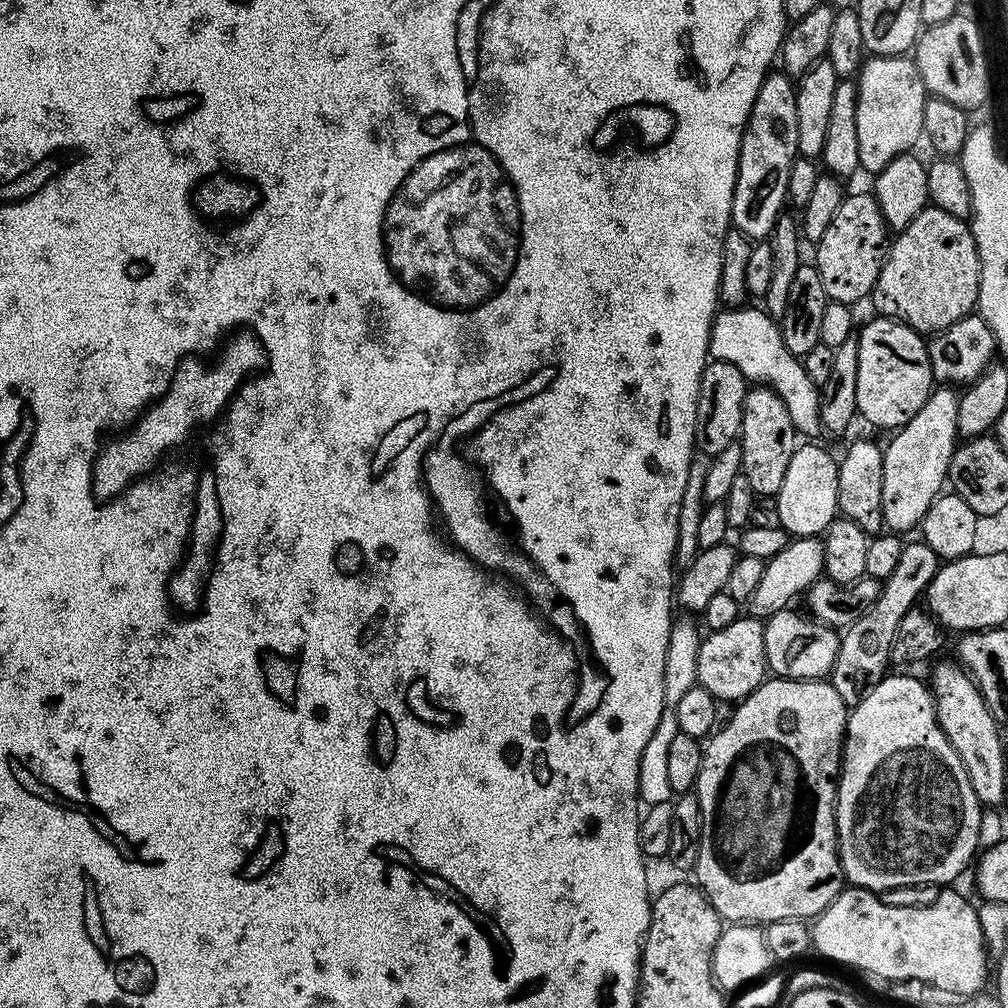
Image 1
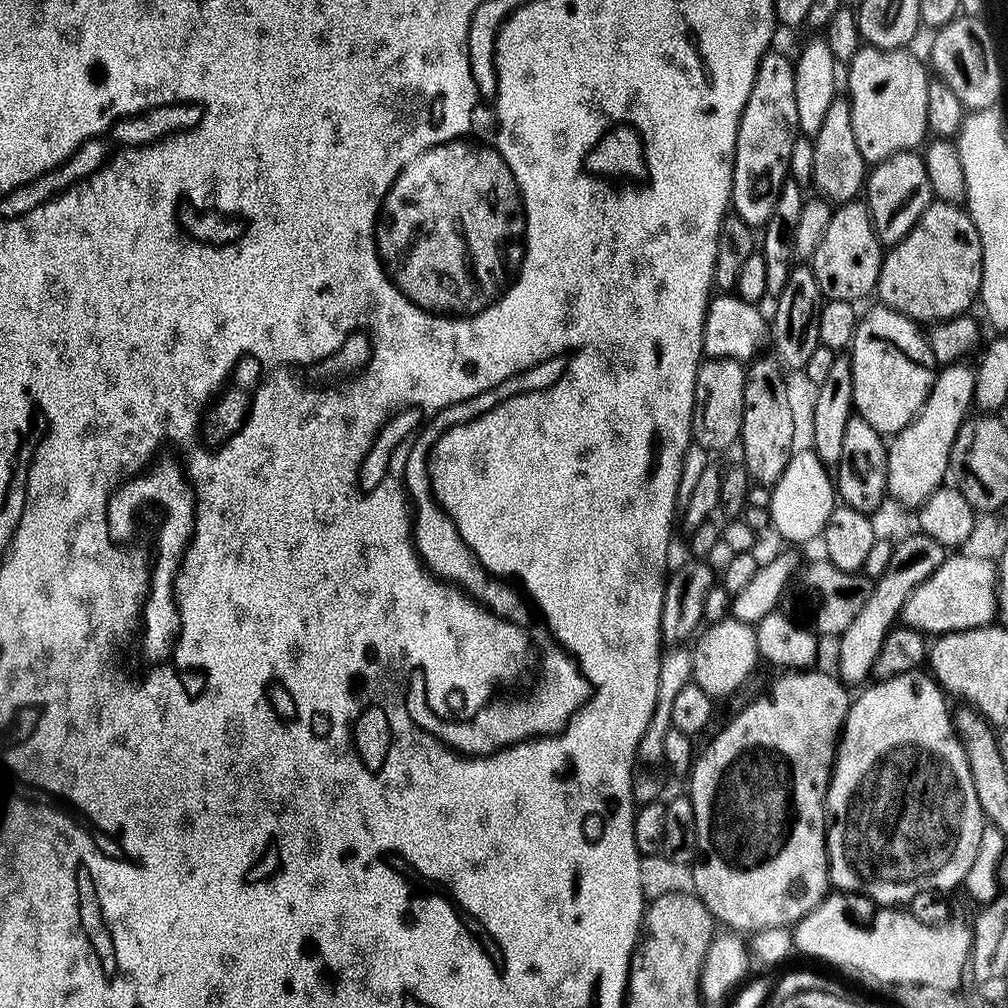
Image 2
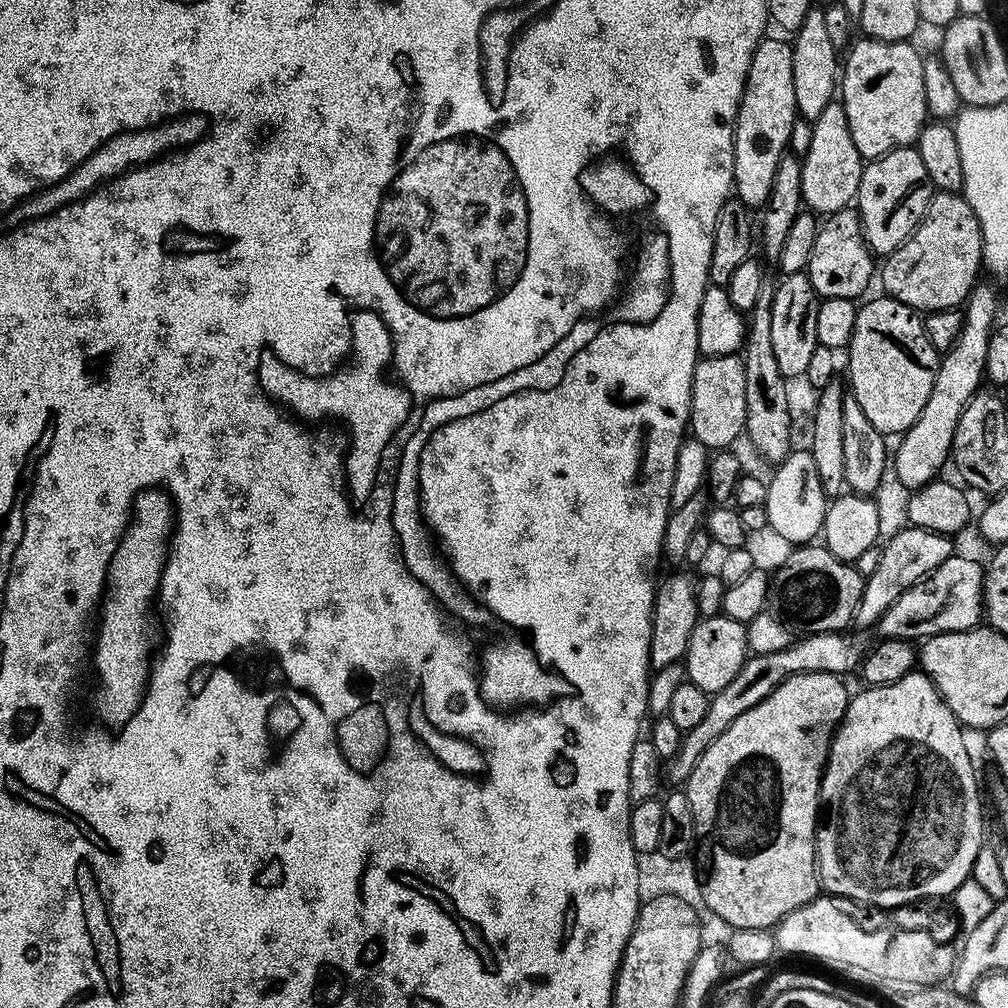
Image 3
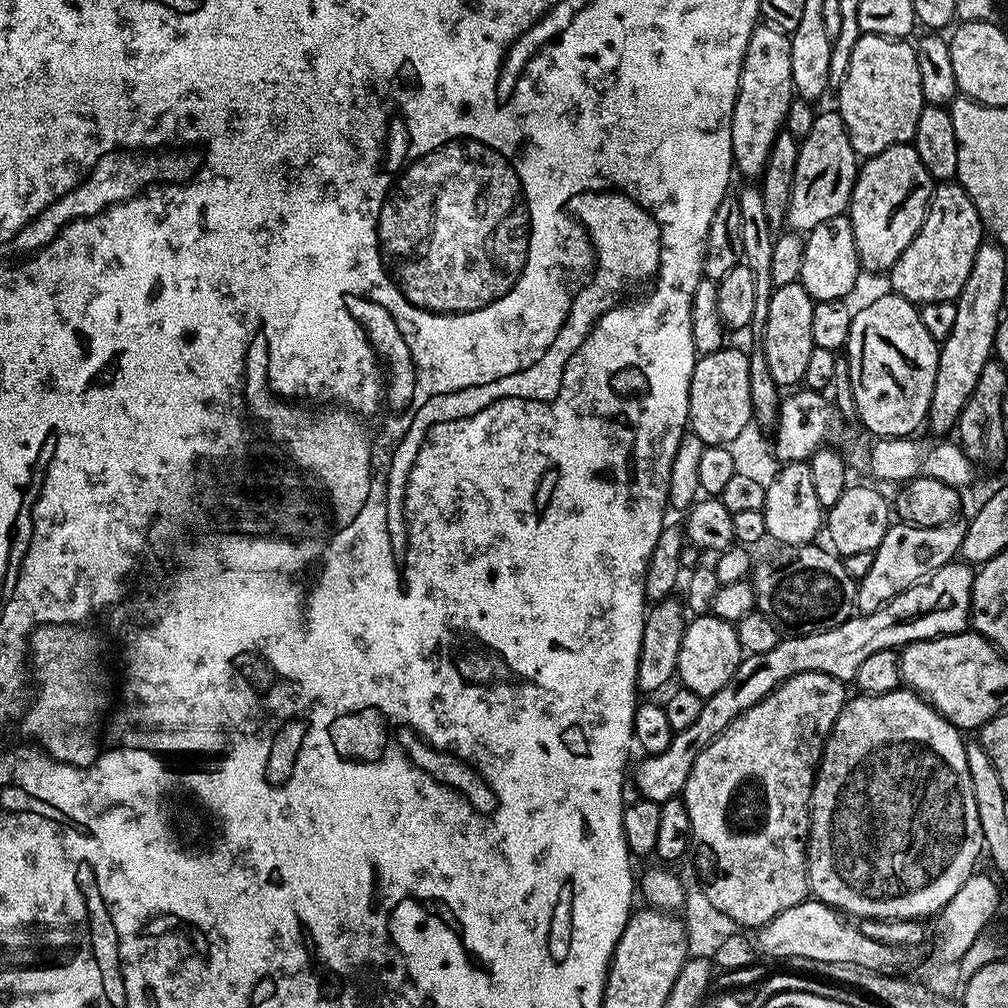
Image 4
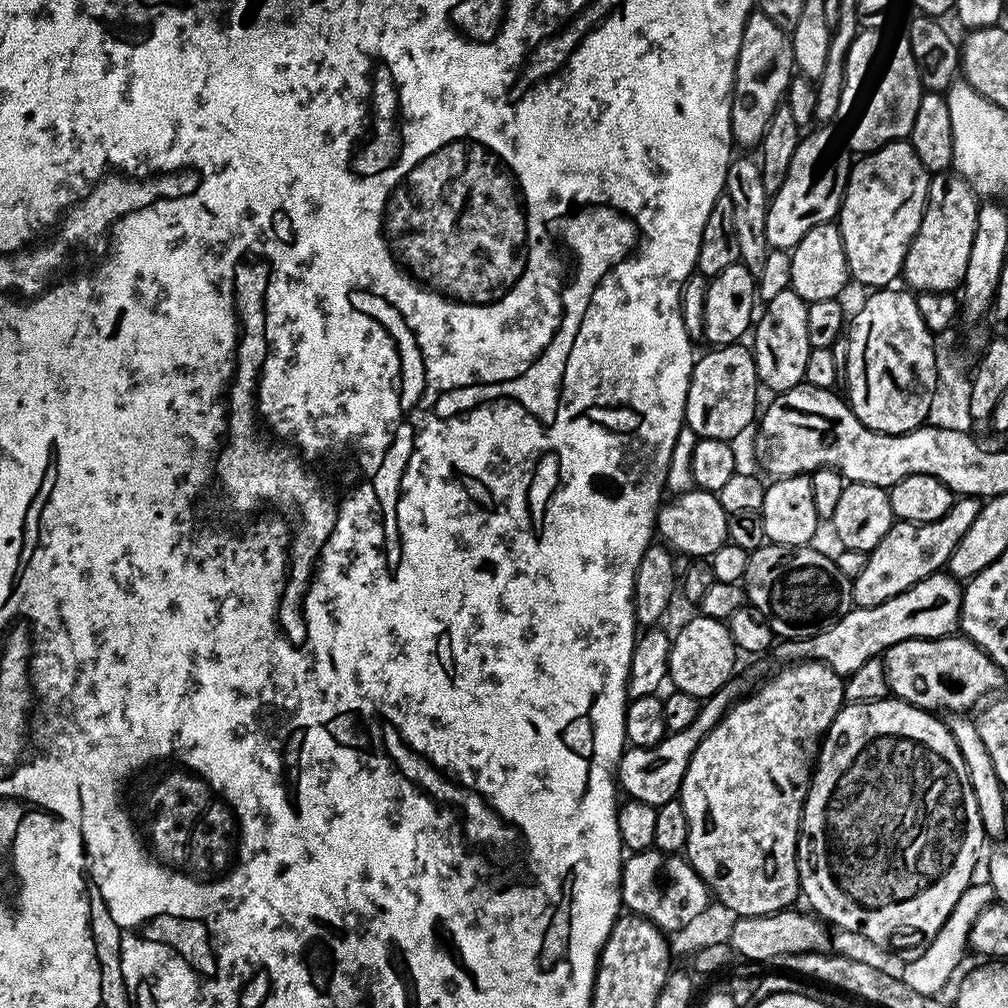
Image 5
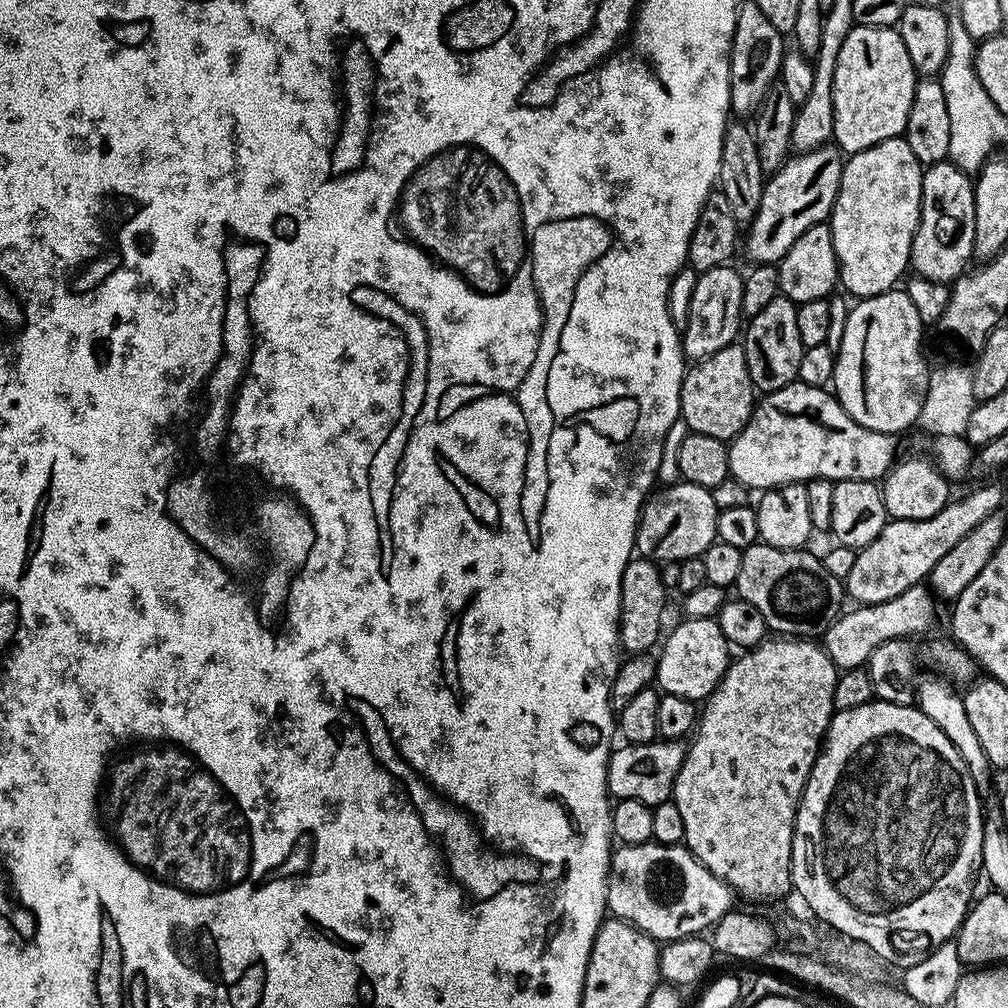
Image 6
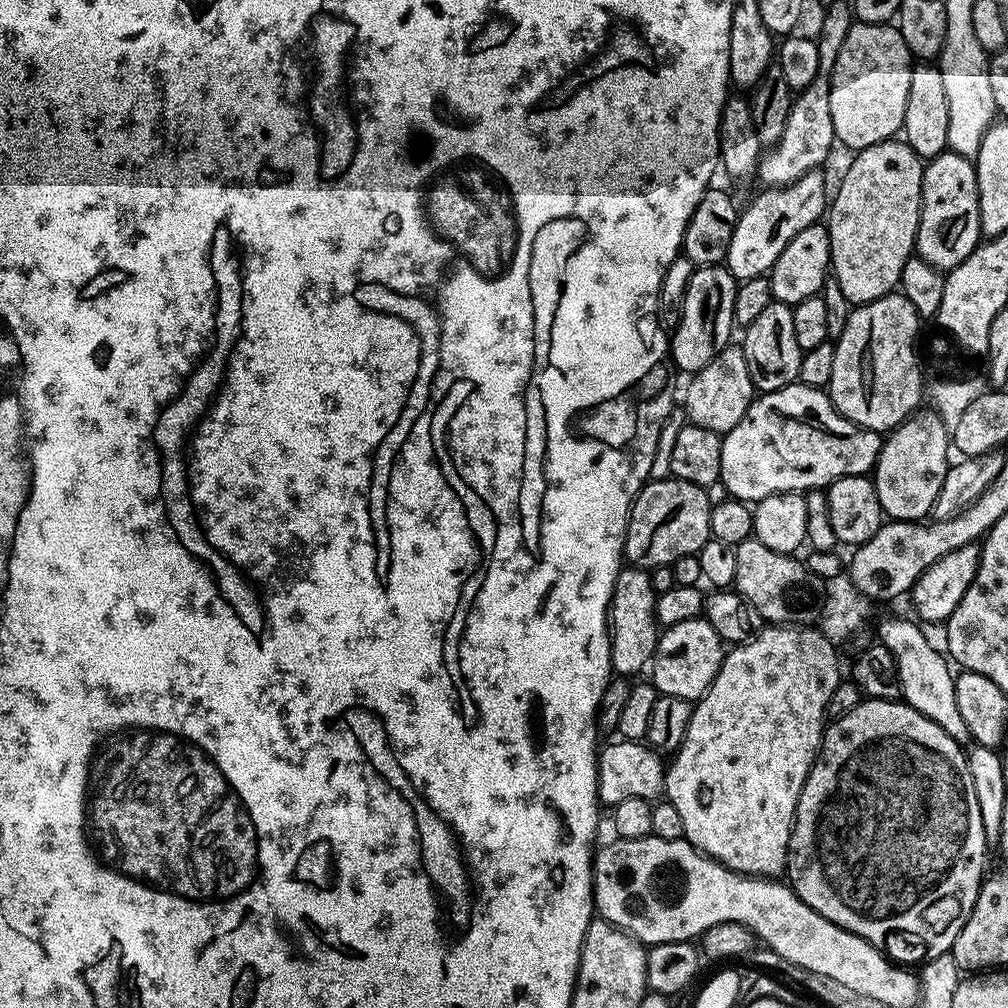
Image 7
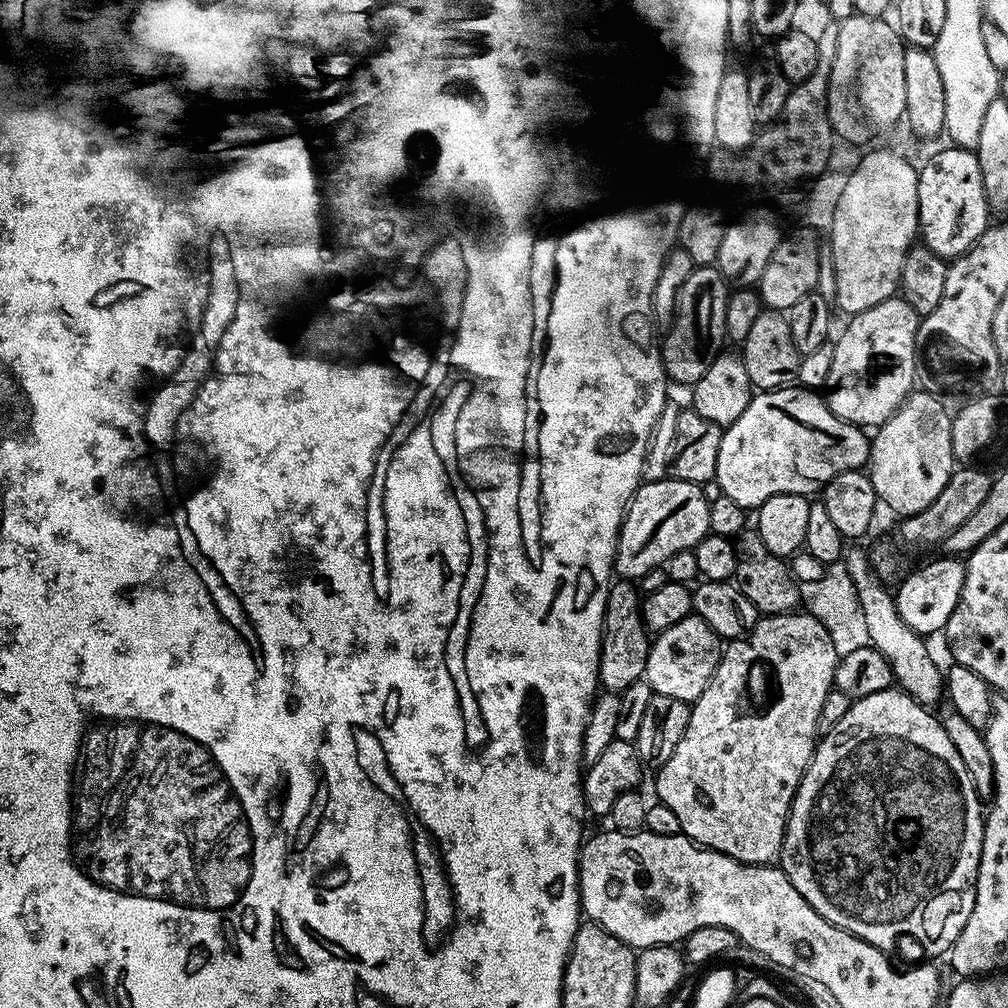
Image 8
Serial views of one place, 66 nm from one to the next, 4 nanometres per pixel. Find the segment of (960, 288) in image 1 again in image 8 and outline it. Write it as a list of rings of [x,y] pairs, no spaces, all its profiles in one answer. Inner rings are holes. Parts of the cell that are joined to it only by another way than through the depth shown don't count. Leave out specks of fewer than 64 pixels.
[[[947,146],[936,152],[918,171],[919,239],[923,247],[934,250],[949,262],[967,250],[988,229],[990,209],[982,182],[982,170],[975,151],[959,146]]]

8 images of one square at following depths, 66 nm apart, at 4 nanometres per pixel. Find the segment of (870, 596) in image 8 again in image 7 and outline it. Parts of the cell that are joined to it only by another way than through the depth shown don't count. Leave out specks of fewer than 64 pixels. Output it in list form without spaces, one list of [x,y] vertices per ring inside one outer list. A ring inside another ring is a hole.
[[[884,620],[880,624],[880,636],[878,636],[879,643],[884,644],[886,650],[890,650],[896,663],[903,703],[918,710],[918,714],[930,718],[930,722],[942,726],[942,730],[946,730],[950,738],[954,738],[957,742],[967,741],[969,734],[966,730],[966,722],[962,714],[958,714],[958,698],[954,698],[956,685],[954,672],[948,669],[949,661],[945,653],[941,649],[940,653],[928,641],[927,634],[919,628],[921,625],[916,624],[911,624],[908,620]]]

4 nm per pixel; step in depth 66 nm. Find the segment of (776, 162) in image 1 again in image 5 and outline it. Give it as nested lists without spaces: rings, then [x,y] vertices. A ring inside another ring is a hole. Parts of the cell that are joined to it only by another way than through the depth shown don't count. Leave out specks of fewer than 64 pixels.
[[[754,10],[748,15],[746,26],[742,30],[742,46],[738,50],[738,62],[732,87],[732,139],[737,145],[755,149],[762,134],[766,134],[768,120],[772,111],[781,107],[788,90],[788,84],[794,77],[792,63],[792,42],[789,33],[783,32],[766,14]]]

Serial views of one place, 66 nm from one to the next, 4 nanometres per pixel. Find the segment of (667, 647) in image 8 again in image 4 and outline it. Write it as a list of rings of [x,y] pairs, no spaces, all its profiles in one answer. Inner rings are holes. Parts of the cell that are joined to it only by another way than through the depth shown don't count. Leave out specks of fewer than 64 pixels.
[[[714,615],[692,616],[684,625],[682,650],[678,650],[676,676],[683,687],[694,690],[702,697],[713,696],[738,670],[742,659],[742,649],[738,642],[736,625],[731,620],[723,620]]]

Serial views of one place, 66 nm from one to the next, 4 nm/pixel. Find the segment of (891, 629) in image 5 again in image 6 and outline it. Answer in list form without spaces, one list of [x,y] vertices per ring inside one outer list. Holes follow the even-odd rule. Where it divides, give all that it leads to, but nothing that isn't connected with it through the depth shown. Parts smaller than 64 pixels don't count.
[[[918,583],[898,594],[898,598],[890,598],[881,604],[853,607],[853,612],[845,611],[822,634],[823,650],[836,663],[837,669],[867,665],[870,654],[874,654],[882,642],[912,638],[915,632],[926,631],[936,620],[936,603],[938,600],[931,587]]]

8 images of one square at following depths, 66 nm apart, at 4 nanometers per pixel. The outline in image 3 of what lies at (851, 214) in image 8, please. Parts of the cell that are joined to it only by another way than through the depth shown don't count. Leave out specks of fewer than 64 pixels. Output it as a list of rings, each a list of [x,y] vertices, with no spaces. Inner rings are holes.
[[[915,146],[895,148],[885,154],[869,159],[862,170],[862,178],[858,182],[854,207],[860,214],[860,225],[864,231],[864,241],[877,257],[887,258],[891,252],[898,250],[902,242],[912,237],[912,232],[923,220],[928,204],[934,195],[930,182],[930,174],[926,174],[926,166],[922,162],[922,154],[918,154]]]

